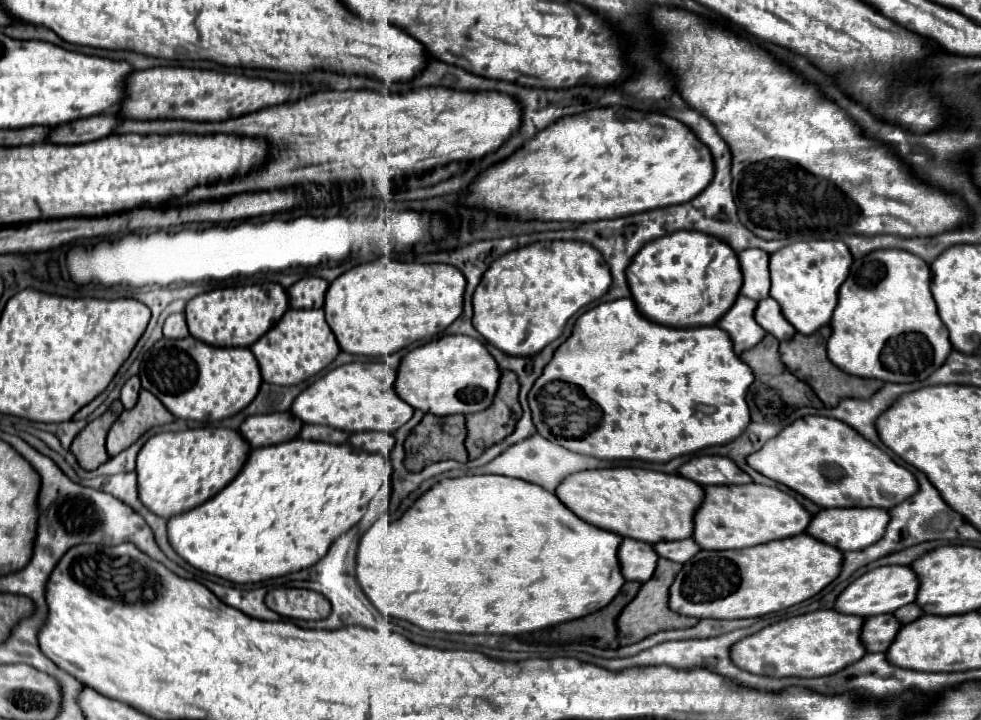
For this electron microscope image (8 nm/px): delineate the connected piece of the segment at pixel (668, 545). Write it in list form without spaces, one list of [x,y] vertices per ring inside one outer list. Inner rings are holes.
[[[677,540],[677,542],[659,542],[655,544],[655,550],[659,550],[659,556],[671,558],[673,562],[689,562],[701,548],[695,540]]]

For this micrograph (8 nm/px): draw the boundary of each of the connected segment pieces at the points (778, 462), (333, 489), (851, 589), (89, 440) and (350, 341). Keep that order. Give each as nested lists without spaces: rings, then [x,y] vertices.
[[[805,416],[789,424],[787,428],[781,430],[779,436],[771,438],[759,452],[751,454],[749,466],[753,466],[757,472],[761,472],[767,478],[773,478],[791,490],[803,494],[811,502],[815,502],[821,508],[849,508],[849,506],[859,506],[859,508],[885,508],[889,510],[891,506],[897,506],[903,502],[903,498],[909,498],[919,490],[917,478],[901,464],[889,458],[887,452],[877,448],[873,442],[863,438],[859,432],[855,432],[851,426],[847,426],[841,420],[827,418],[827,416]]]
[[[295,438],[291,442],[283,442],[279,446],[263,446],[263,448],[255,448],[251,450],[249,454],[249,460],[247,464],[243,466],[243,470],[237,474],[237,478],[225,486],[217,496],[213,496],[211,500],[207,500],[205,504],[197,506],[195,510],[189,510],[185,514],[179,514],[179,516],[173,516],[169,522],[167,522],[167,530],[169,530],[169,542],[173,546],[173,550],[183,558],[187,560],[191,566],[207,572],[207,574],[215,574],[223,580],[229,580],[233,584],[253,584],[253,582],[263,582],[263,580],[269,580],[269,578],[277,578],[277,576],[285,576],[285,574],[291,574],[291,572],[299,572],[303,568],[309,568],[313,566],[315,562],[319,562],[329,546],[343,534],[347,532],[349,528],[353,528],[361,518],[363,514],[367,512],[367,506],[369,502],[373,500],[373,496],[379,492],[379,488],[383,486],[385,478],[389,474],[389,460],[387,456],[383,454],[367,454],[363,450],[355,450],[351,444],[329,444],[329,442],[313,442],[313,440],[301,440],[301,438]]]
[[[881,566],[875,568],[861,578],[857,578],[853,584],[845,588],[845,592],[837,598],[835,610],[843,614],[857,614],[857,616],[877,616],[895,612],[897,608],[915,602],[919,590],[919,578],[911,566]]]
[[[107,410],[103,416],[89,422],[77,434],[77,438],[71,444],[71,452],[75,454],[81,468],[95,470],[109,460],[109,454],[105,450],[105,438],[115,420],[117,420],[117,416],[111,410]]]
[[[381,256],[337,276],[325,294],[325,318],[343,352],[357,356],[387,356],[425,336],[443,332],[463,310],[463,274],[443,263],[402,262]]]

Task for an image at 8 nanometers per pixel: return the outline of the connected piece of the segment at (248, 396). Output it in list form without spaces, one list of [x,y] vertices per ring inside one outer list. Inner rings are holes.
[[[193,336],[183,340],[159,340],[145,354],[141,384],[157,396],[165,408],[183,420],[223,420],[251,404],[261,386],[259,366],[249,348],[215,348]]]

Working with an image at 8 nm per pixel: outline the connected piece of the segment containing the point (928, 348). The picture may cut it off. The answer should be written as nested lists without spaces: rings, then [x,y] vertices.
[[[875,250],[853,262],[847,280],[839,290],[839,302],[831,318],[831,338],[827,340],[829,360],[845,374],[877,378],[883,382],[919,382],[933,374],[953,350],[949,332],[937,314],[931,296],[931,270],[919,256],[905,250]]]

